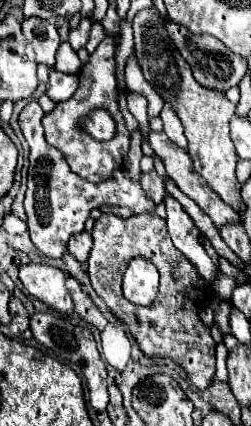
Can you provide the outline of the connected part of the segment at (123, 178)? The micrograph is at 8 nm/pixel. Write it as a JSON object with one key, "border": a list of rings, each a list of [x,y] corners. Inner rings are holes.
{"border":[[[29,101],[18,117],[21,133],[29,143],[29,183],[25,194],[25,211],[27,211],[27,225],[31,233],[31,241],[35,247],[47,257],[61,257],[67,251],[67,241],[71,235],[83,231],[83,223],[89,219],[91,209],[99,205],[125,205],[133,211],[133,215],[141,213],[155,213],[155,203],[145,195],[139,181],[131,179],[125,169],[115,169],[111,181],[91,183],[75,175],[65,157],[45,141],[43,135],[43,109],[37,101]]]}

